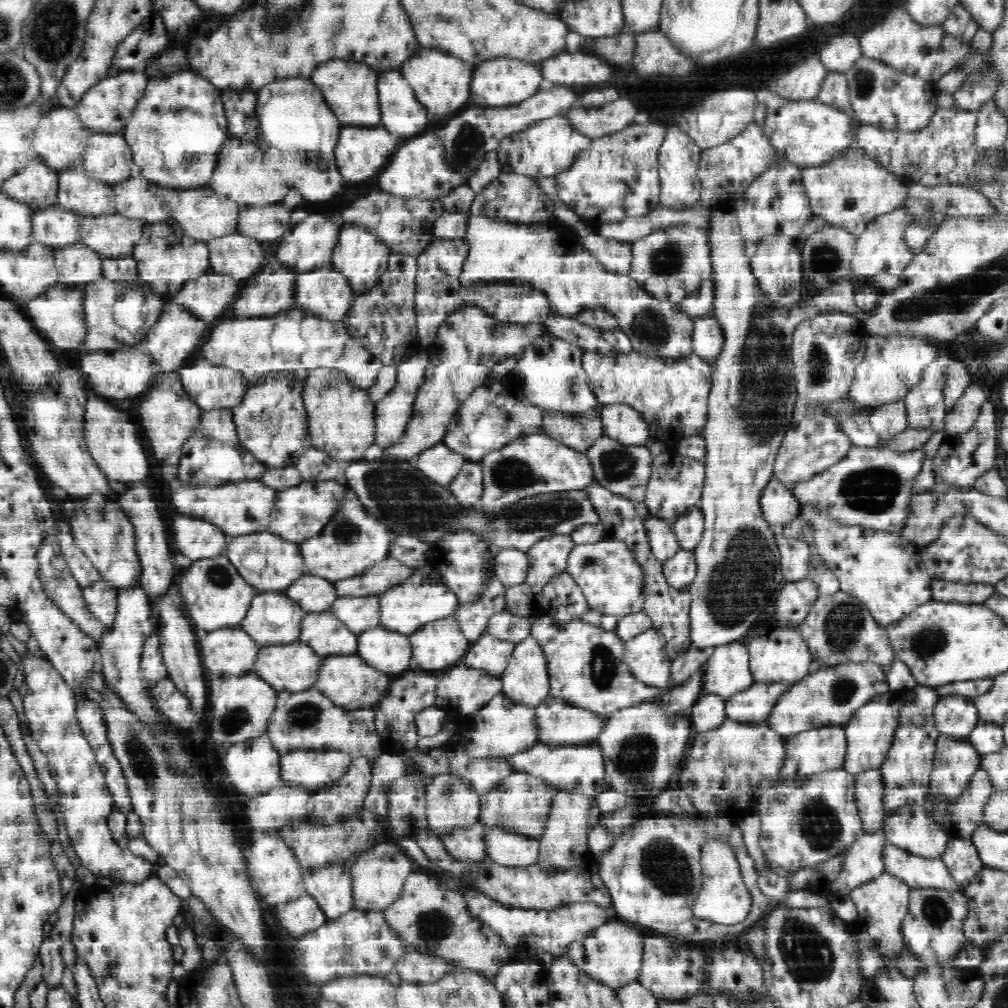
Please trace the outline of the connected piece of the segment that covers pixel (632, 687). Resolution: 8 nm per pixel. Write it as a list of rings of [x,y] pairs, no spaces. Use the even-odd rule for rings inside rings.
[[[546,614],[531,622],[531,630],[532,637],[544,647],[550,675],[549,695],[553,698],[562,698],[574,706],[588,707],[590,711],[609,716],[669,690],[668,687],[648,686],[630,672],[623,661],[625,641],[616,631],[604,630],[581,618],[558,623]]]

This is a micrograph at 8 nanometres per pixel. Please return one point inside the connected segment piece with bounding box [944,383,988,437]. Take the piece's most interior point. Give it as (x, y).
(961, 419)

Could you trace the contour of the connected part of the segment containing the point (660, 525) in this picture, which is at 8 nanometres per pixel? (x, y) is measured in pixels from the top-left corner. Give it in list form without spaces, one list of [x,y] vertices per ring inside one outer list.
[[[650,516],[644,522],[644,528],[650,550],[659,561],[672,558],[681,549],[672,523]]]

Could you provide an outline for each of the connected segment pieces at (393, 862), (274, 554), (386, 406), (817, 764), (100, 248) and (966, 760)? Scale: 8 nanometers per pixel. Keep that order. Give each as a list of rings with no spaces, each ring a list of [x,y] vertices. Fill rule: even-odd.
[[[378,842],[368,852],[361,854],[350,869],[352,879],[353,905],[356,910],[383,911],[397,899],[403,891],[414,863],[396,844]]]
[[[270,531],[240,534],[229,538],[224,555],[237,567],[237,571],[241,577],[245,578],[246,582],[260,593],[266,591],[284,592],[295,580],[307,574],[300,546]],[[250,550],[257,550],[266,557],[266,568],[264,568],[264,570],[252,572],[252,570],[246,570],[246,568],[242,566],[240,559]]]
[[[420,350],[408,360],[398,365],[398,376],[396,385],[382,400],[375,404],[376,410],[376,444],[383,450],[397,441],[400,435],[406,430],[407,423],[413,414],[413,406],[419,387],[425,380],[425,369],[428,366],[427,351]]]
[[[831,725],[822,728],[814,728],[787,738],[786,741],[786,760],[781,768],[780,782],[788,776],[806,776],[814,775],[826,770],[834,770],[841,767],[846,760],[846,750],[848,741],[846,741],[846,732],[843,726]]]
[[[120,213],[83,217],[80,243],[102,259],[131,255],[146,223]]]
[[[947,735],[939,737],[929,794],[954,804],[977,773],[982,757],[967,739],[958,740]]]

